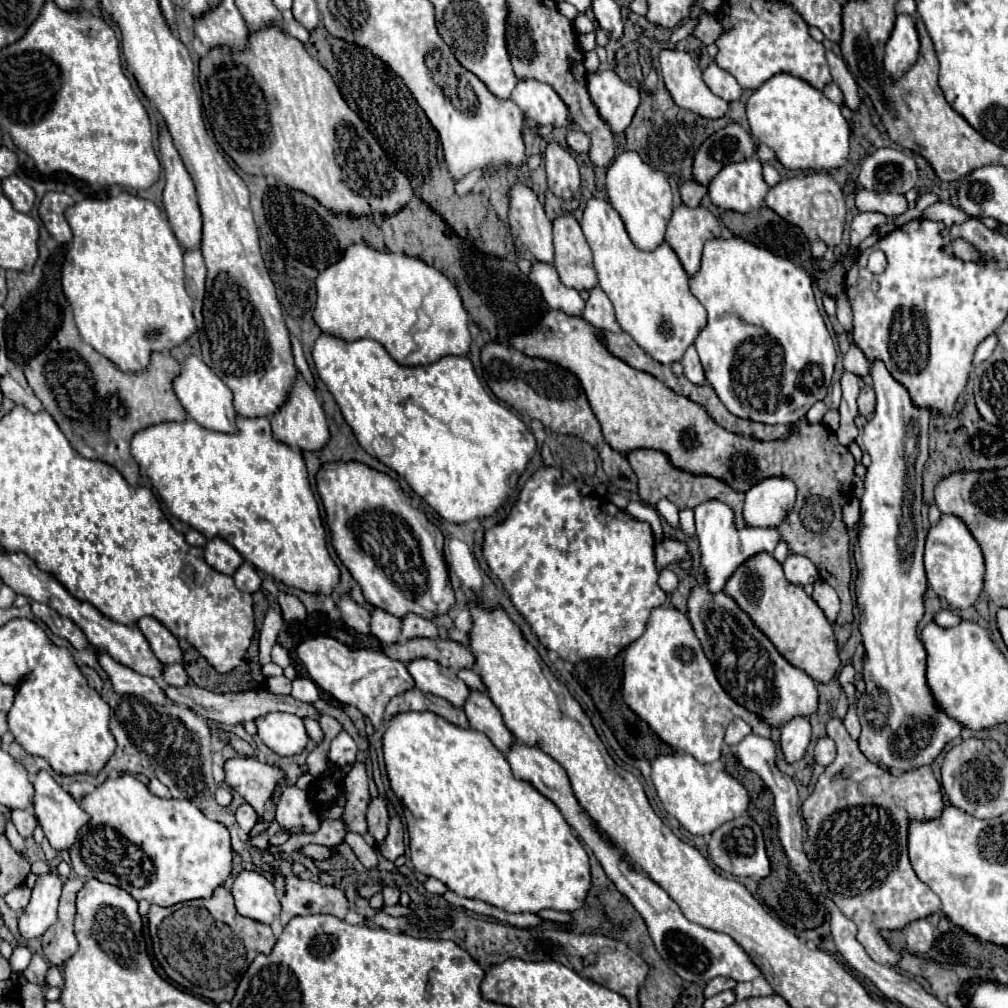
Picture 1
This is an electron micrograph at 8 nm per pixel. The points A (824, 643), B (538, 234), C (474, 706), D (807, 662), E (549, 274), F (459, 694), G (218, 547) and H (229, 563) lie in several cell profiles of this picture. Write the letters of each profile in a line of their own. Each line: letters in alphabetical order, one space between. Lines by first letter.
A D
B
C
E
F
G H

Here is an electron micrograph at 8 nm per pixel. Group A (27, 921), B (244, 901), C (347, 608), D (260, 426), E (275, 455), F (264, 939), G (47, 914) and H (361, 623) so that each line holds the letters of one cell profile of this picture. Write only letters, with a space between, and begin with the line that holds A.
A G
B
C H
D E
F

